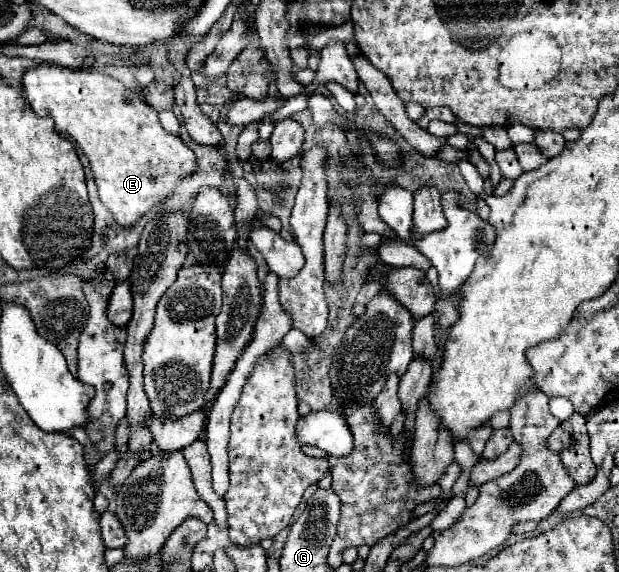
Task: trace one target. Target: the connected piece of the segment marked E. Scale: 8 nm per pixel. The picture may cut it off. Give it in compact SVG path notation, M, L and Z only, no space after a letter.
M45 64L25 72L23 92L27 102L39 116L45 118L51 116L55 122L55 130L63 138L69 136L73 142L81 146L81 150L89 158L99 188L99 198L121 228L135 226L137 220L141 220L143 214L151 210L151 206L165 202L173 194L175 186L183 182L189 174L193 174L197 166L197 158L193 150L187 148L183 140L163 130L157 118L157 110L151 108L137 92L125 88L121 82L113 80L107 74L75 72L71 68L63 68L57 64Z

